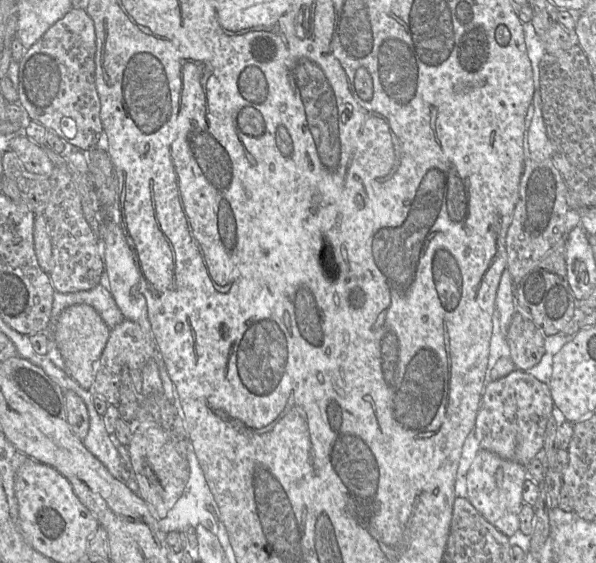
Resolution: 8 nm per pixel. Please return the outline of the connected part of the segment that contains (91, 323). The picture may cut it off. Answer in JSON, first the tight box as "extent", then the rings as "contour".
{"extent":[50,304,110,390],"contour":[[[86,304],[67,307],[51,326],[50,337],[65,362],[65,370],[84,389],[90,390],[92,387],[96,367],[110,331],[97,311]]]}

